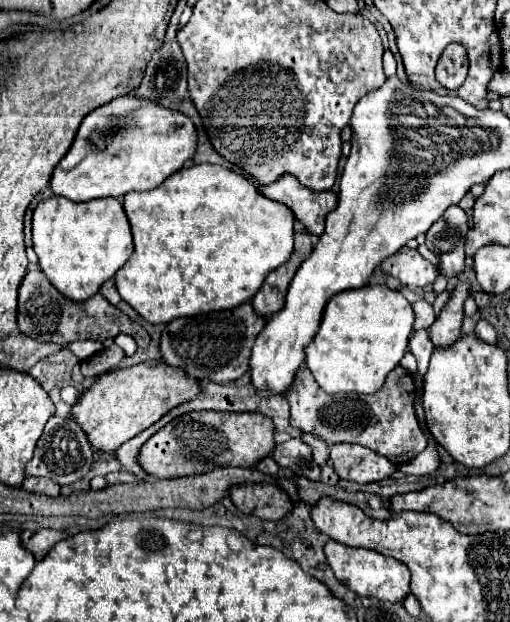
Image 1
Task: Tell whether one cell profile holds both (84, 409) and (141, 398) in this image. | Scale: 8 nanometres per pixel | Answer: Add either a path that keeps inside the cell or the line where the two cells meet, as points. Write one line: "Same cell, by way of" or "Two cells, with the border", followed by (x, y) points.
Same cell, by way of (133, 400)

